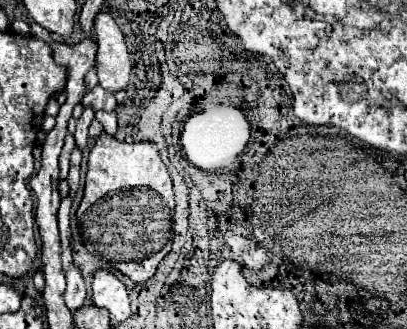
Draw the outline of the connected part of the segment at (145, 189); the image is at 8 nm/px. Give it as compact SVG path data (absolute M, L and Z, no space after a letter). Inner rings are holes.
M102 132L88 156L86 188L76 210L84 248L108 260L114 270L126 274L130 280L146 282L154 276L164 252L170 252L174 236L172 214L172 180L160 160L156 144L126 144Z

